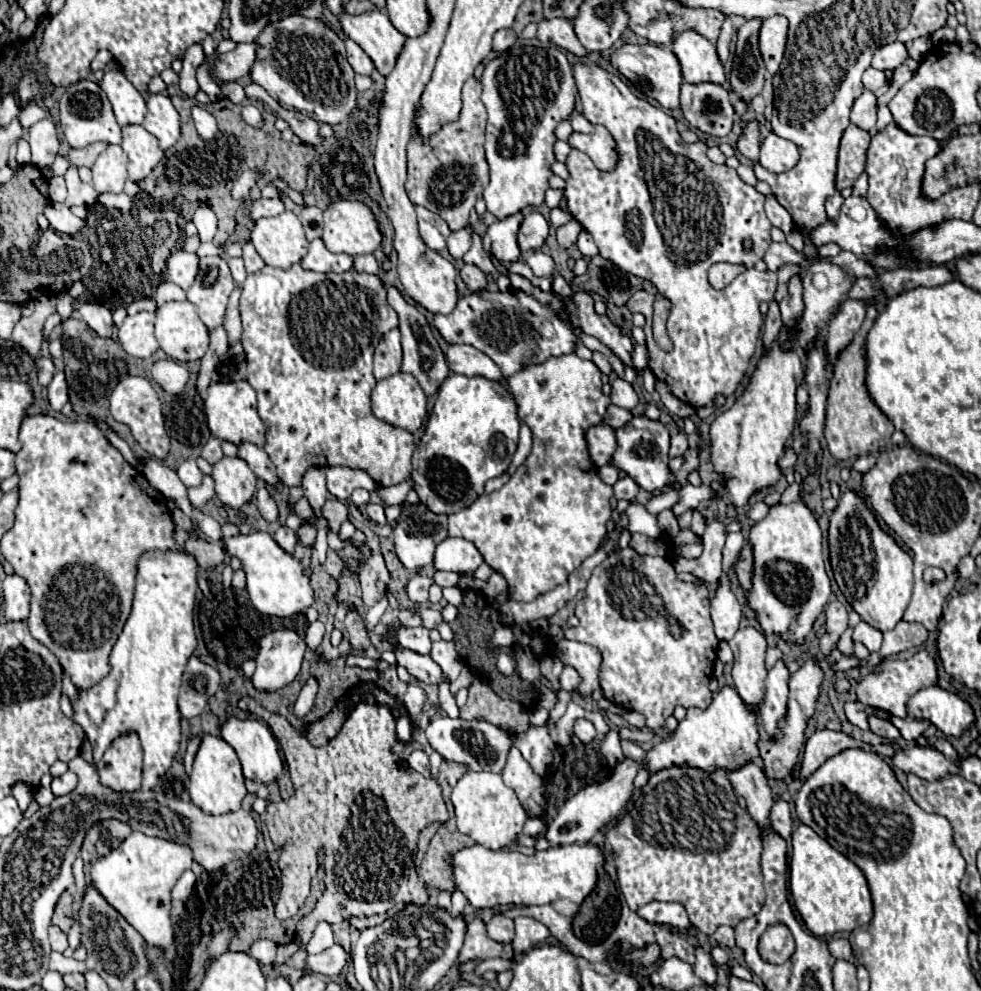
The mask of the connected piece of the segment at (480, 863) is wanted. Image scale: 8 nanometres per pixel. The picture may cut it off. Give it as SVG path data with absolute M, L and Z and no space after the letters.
M481 845L463 847L451 855L451 877L467 901L479 909L497 905L547 905L557 899L581 903L597 883L597 867L605 863L601 849L591 845L559 845L527 857L519 851L491 851Z

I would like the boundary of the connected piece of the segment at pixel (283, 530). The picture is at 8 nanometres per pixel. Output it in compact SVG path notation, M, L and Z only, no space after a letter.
M281 525L277 531L275 531L275 541L287 551L287 553L293 553L295 551L295 545L297 545L297 535L293 529Z

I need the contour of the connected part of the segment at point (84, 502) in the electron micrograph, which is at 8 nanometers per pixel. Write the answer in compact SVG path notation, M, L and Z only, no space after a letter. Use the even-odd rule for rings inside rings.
M35 415L25 417L19 433L19 441L23 443L21 451L17 453L17 475L19 475L19 505L15 511L15 525L3 535L1 539L1 553L3 557L13 565L15 573L27 581L31 587L31 615L27 619L31 635L43 643L51 653L57 655L61 667L69 673L71 681L77 689L87 689L95 683L99 683L109 673L109 653L117 641L117 635L121 633L129 613L131 613L131 601L135 591L135 577L137 577L137 561L147 551L179 551L175 543L175 525L167 507L167 499L149 485L149 481L133 469L123 455L109 443L109 439L91 423L91 421L59 421L55 417L47 415Z

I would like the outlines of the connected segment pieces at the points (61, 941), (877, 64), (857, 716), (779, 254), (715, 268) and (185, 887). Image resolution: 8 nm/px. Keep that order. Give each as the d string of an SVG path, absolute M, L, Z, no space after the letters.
M51 925L51 929L49 929L49 941L51 941L51 949L53 951L59 951L59 953L65 951L65 933L57 925Z
M895 41L895 43L889 43L889 45L883 45L875 51L873 55L873 63L871 67L879 69L879 71L891 71L895 69L897 65L901 65L905 59L907 59L907 49L903 43Z
M849 701L849 703L845 703L845 715L847 715L847 719L849 719L853 725L857 725L859 729L863 729L863 731L869 731L867 719L869 719L871 715L875 715L875 713L877 713L877 709L871 709L871 707L867 707L867 705L859 705L859 701Z
M771 243L767 253L765 253L765 263L769 271L777 271L783 265L791 265L791 263L801 263L805 257L799 255L795 249L791 249L787 243Z
M716 263L709 270L708 281L713 288L721 289L729 285L743 271L744 267L741 265Z
M187 869L187 871L179 877L179 881L175 883L175 887L173 887L173 899L185 901L185 899L191 895L191 891L193 891L195 881L197 881L197 877L193 875L193 871Z

